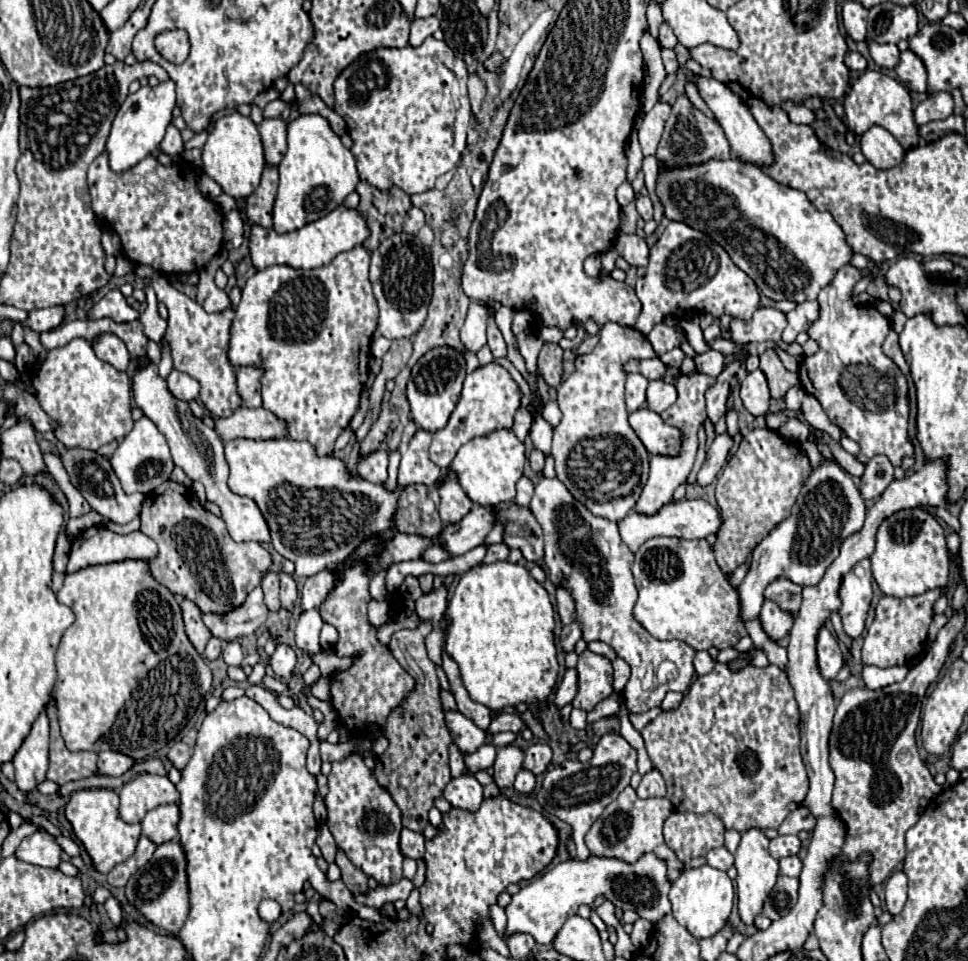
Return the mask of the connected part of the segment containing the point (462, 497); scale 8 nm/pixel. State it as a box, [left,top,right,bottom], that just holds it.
[437,469,473,523]

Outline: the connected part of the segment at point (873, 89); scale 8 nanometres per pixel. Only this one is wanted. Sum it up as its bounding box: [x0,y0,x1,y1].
[843,69,919,149]

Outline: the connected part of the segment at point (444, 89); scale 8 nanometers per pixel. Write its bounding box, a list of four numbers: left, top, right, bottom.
[335,37,473,195]

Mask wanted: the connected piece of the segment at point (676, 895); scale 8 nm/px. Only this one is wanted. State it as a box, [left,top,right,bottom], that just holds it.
[669,865,733,939]

